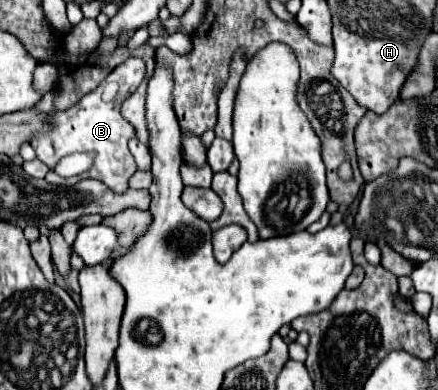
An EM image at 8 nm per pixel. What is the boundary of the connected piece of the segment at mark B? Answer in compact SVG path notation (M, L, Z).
M129 58L123 64L119 64L99 86L97 90L89 92L85 98L81 98L73 108L61 110L61 112L53 112L51 120L53 120L53 130L45 132L45 134L37 134L31 142L31 146L37 152L37 158L47 164L49 174L45 176L47 182L51 184L63 184L63 186L71 186L75 182L79 182L81 178L61 178L55 174L55 166L63 156L75 154L75 152L95 152L93 158L93 166L91 166L91 178L101 180L105 186L109 186L113 192L121 194L127 190L127 180L135 174L137 166L135 160L127 148L129 140L135 138L135 128L121 116L119 108L121 104L137 90L137 86L141 84L141 80L145 78L145 62L141 62L139 58Z

